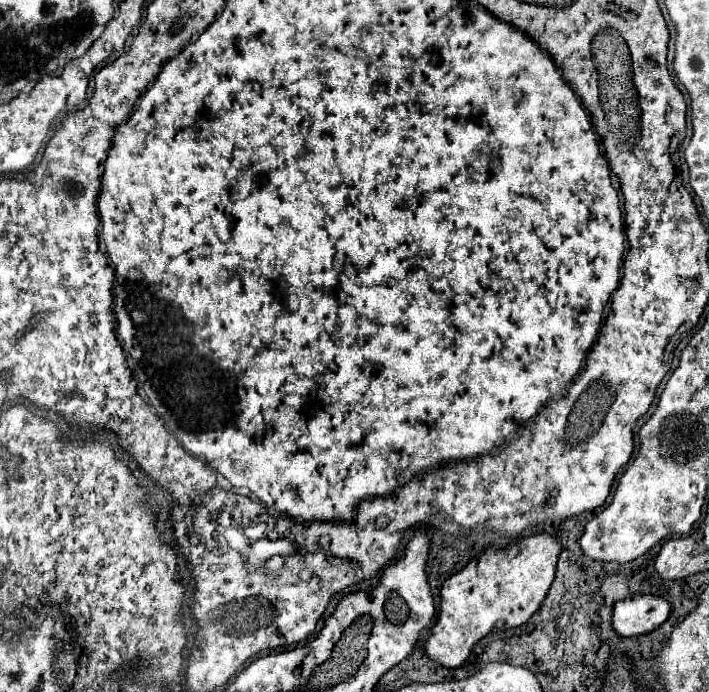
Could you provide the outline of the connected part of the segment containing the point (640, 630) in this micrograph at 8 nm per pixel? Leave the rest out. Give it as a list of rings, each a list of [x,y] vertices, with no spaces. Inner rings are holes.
[[[634,594],[614,604],[612,626],[620,636],[640,636],[664,624],[670,610],[670,602],[656,594]]]

